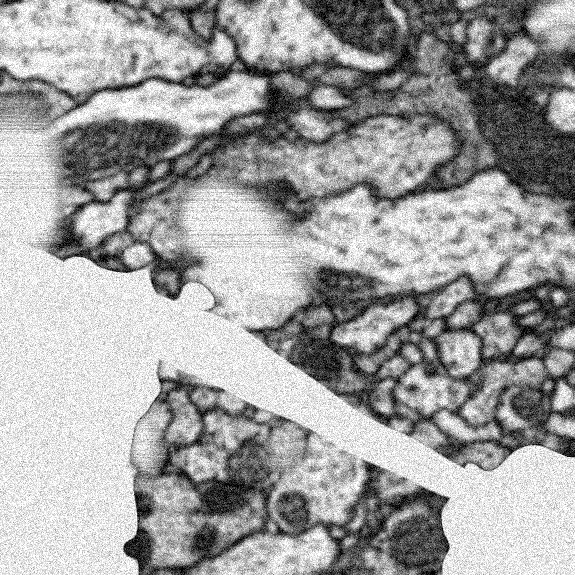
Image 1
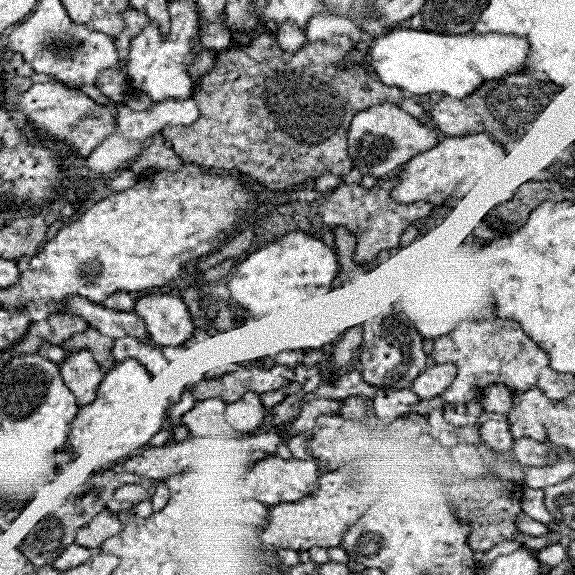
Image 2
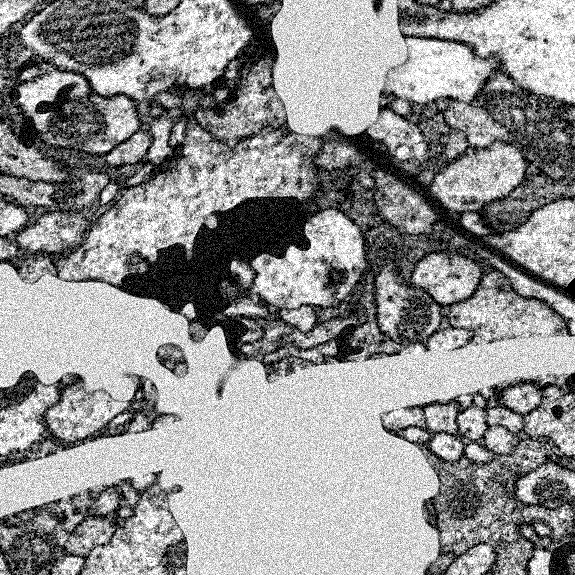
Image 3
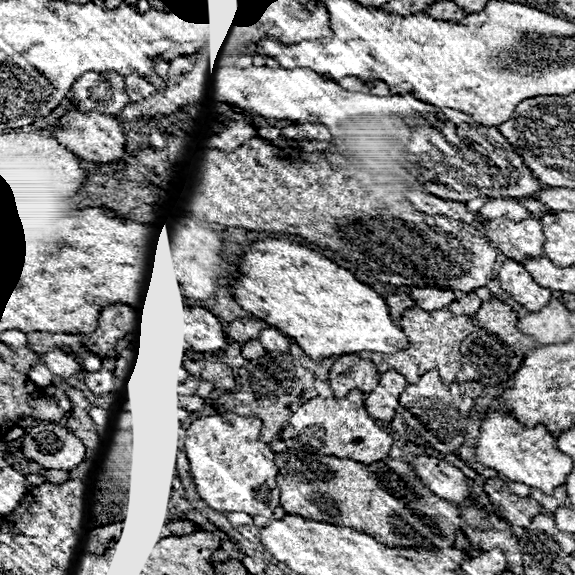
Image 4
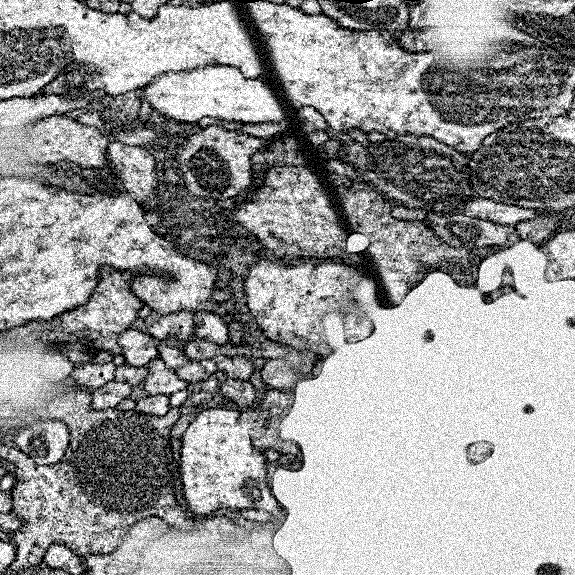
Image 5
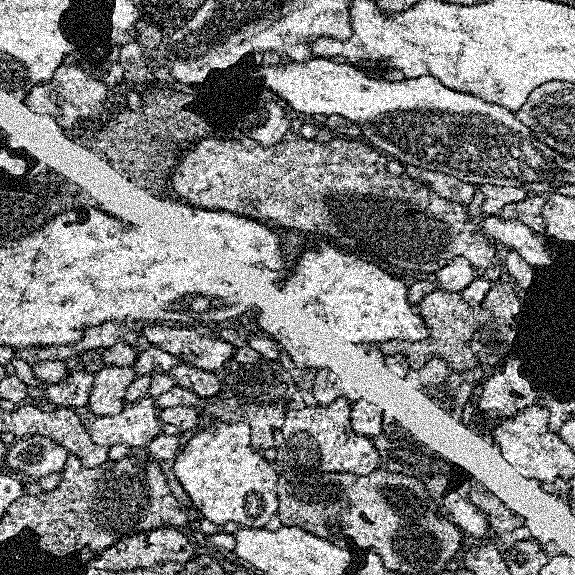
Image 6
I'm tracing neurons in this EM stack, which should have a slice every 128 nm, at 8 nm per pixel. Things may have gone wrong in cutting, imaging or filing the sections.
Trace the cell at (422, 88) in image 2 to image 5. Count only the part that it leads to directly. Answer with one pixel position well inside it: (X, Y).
(217, 91)

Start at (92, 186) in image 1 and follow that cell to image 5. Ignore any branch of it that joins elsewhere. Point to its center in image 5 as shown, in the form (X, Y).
(535, 232)

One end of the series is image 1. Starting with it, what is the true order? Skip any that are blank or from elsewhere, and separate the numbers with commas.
1, 6, 4, 5, 3, 2

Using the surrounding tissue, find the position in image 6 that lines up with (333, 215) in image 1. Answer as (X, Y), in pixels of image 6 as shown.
(256, 220)

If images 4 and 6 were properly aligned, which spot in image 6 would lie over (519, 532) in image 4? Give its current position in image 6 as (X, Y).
(500, 543)

